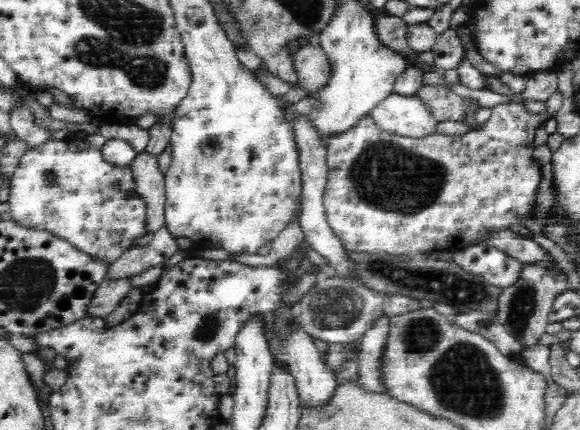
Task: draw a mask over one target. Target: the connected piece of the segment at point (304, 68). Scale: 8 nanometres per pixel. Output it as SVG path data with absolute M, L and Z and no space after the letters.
M300 43L293 50L291 62L296 74L295 85L304 91L315 92L330 78L331 67L326 52L318 44Z

